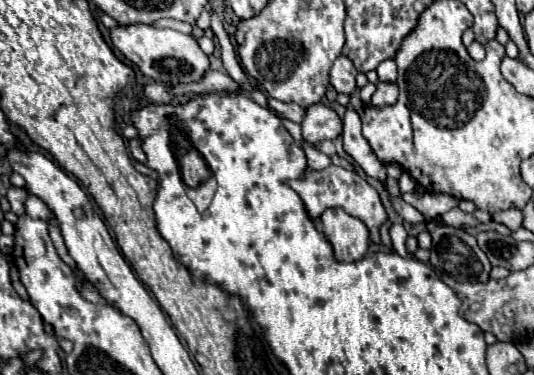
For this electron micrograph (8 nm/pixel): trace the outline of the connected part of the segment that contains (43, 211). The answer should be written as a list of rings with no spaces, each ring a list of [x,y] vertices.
[[[30,195],[28,201],[26,201],[26,213],[28,213],[32,219],[42,219],[45,221],[55,219],[49,207],[40,206],[40,199],[38,199],[38,197],[32,199],[32,195]]]

